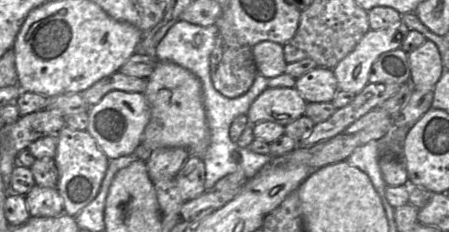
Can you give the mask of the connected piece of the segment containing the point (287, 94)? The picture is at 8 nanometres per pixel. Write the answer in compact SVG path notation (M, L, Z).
M266 88L251 104L248 120L251 124L272 121L283 126L305 113L306 100L293 88Z

